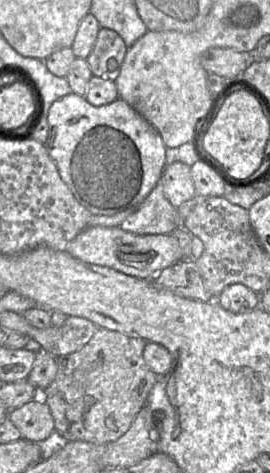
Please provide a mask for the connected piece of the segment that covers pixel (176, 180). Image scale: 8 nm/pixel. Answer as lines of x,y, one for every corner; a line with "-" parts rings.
173,162
166,165
161,176
164,195
176,209
196,195
190,171
187,164

